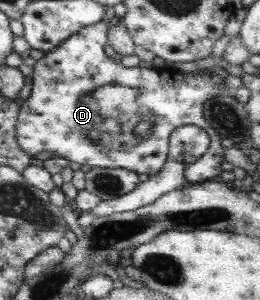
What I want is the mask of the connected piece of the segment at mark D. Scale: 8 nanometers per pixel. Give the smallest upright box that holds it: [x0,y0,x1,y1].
[16,20,227,183]

